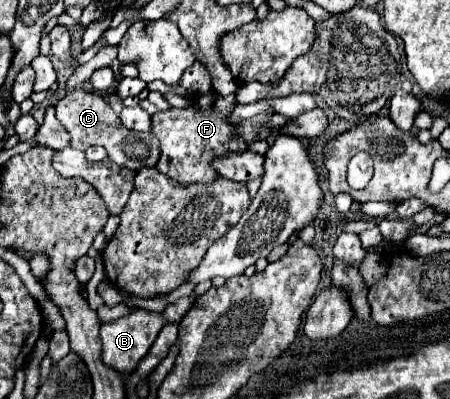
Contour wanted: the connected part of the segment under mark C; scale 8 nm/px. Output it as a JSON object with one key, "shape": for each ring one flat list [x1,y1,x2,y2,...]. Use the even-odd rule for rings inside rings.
{"shape":[[82,89,70,91,56,103,56,117,70,133,70,147,74,149,86,151,92,145,100,145,116,165,128,167,132,171,140,171,142,167,156,167,156,161,160,161,160,143,156,137,152,137,152,133,126,129,114,109,100,95]]}

